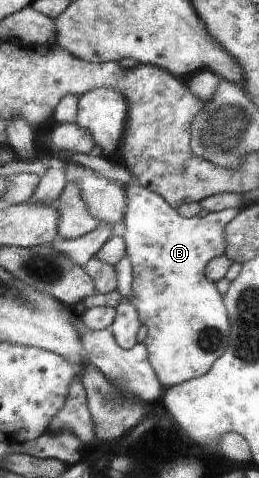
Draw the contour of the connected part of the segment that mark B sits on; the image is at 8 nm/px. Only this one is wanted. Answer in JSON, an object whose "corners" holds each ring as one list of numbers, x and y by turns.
{"corners":[[129,184,125,187,129,203,122,220,125,226,122,237,126,256,131,262,133,292,124,299,131,300,135,304,139,312,139,322,147,326,147,336,143,344,147,348,147,356,155,376,167,390,208,374,213,362,218,360,227,348,229,338,227,310,223,306,223,297,215,286,216,282,208,278,205,270,213,258,225,256,225,246,228,245,225,226,237,217,239,210,229,208,210,212,206,216,184,217,155,191,138,184]]}

